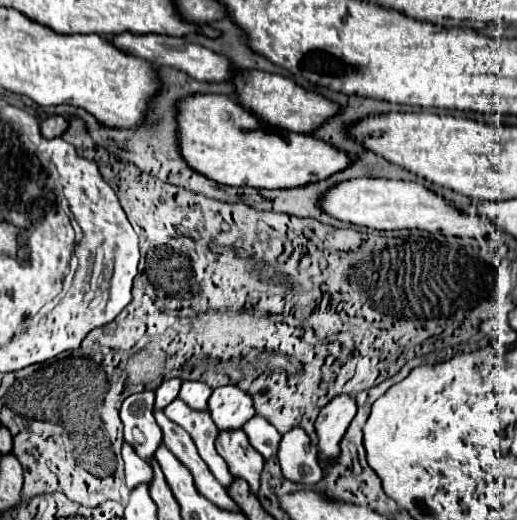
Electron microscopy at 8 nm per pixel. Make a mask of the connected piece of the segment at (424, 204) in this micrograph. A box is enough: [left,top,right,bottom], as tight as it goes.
[320,178,496,236]

